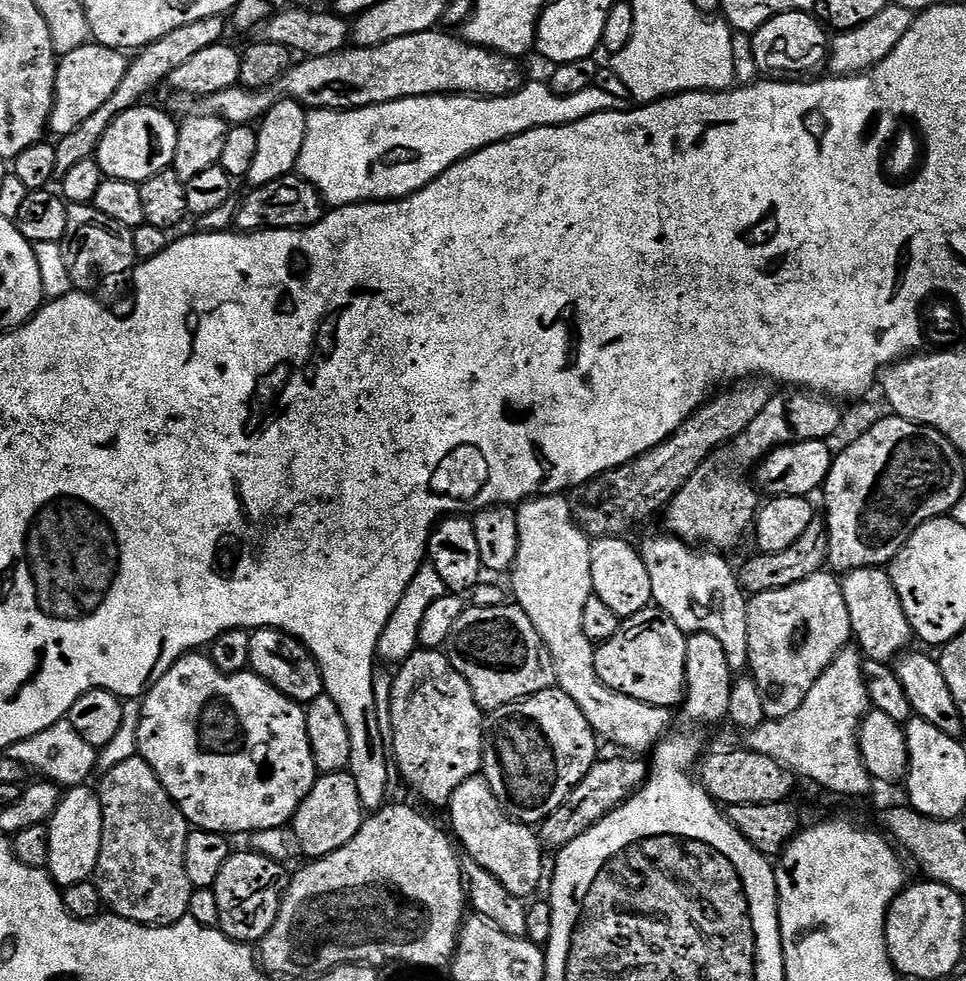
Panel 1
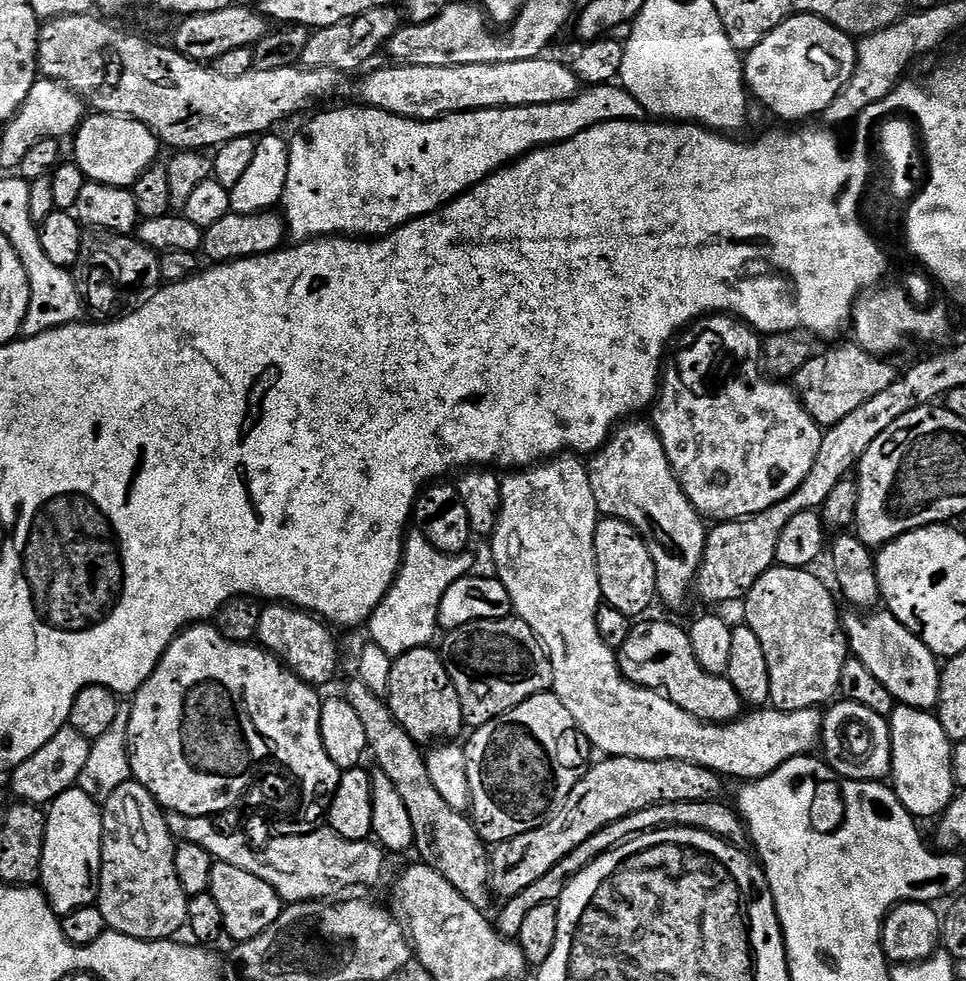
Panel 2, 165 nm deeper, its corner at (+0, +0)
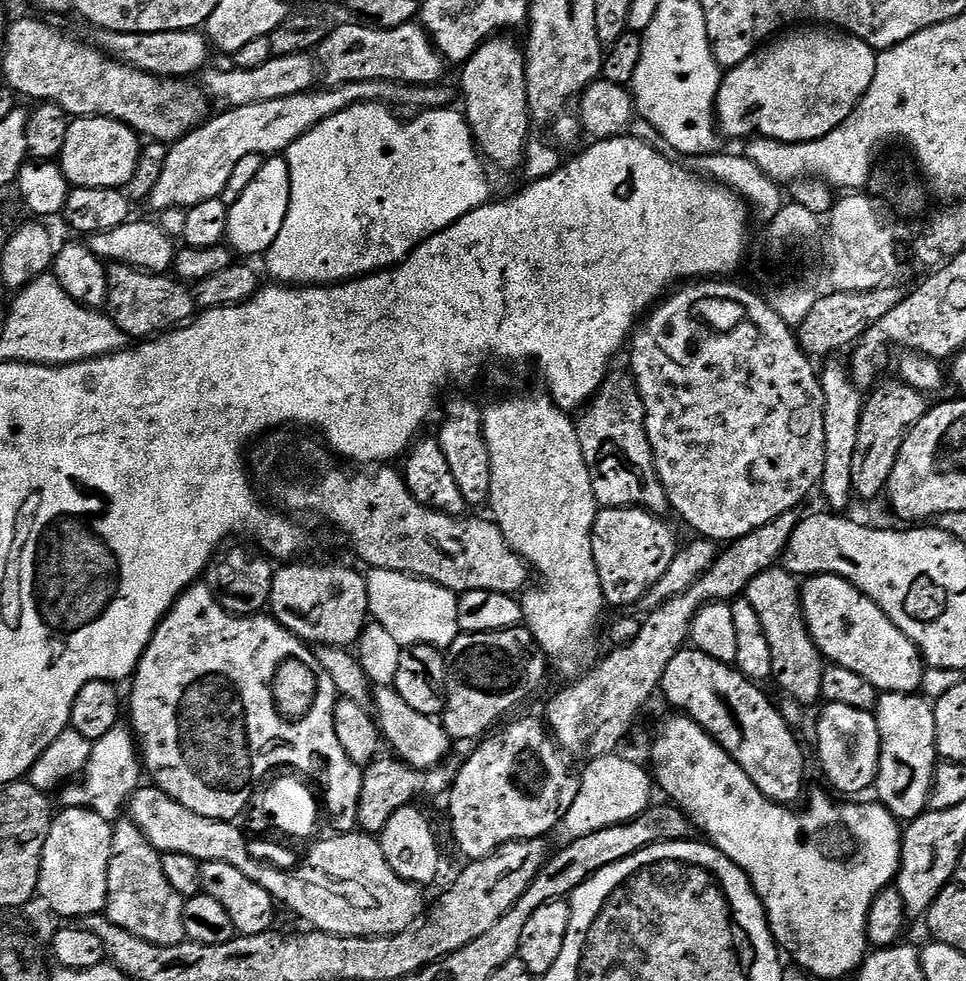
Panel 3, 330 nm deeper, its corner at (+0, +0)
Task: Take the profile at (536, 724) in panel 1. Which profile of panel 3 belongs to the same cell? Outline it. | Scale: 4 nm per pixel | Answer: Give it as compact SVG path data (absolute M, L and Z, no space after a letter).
M516 720L507 724L473 747L477 748L469 754L464 765L459 765L456 780L446 796L448 816L452 819L452 836L461 854L468 856L464 858L469 861L486 858L502 844L515 840L538 840L547 837L547 832L555 833L570 806L574 806L574 798L578 798L580 781L574 772L572 776L568 769L569 761L551 731L536 720Z

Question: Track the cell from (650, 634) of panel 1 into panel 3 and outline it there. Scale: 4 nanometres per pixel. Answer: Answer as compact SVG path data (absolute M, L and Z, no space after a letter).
M691 646L681 648L678 654L674 654L674 662L666 666L666 674L662 678L659 691L673 704L677 713L688 716L707 736L712 736L742 770L758 786L758 790L767 800L773 800L776 804L792 806L796 799L804 792L804 752L796 741L793 725L787 724L779 707L763 692L761 685L755 680L748 680L731 664L723 664L710 654Z

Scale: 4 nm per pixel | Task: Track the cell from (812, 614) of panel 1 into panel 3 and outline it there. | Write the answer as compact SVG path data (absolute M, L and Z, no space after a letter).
M777 566L758 574L758 578L750 582L746 599L750 606L754 606L754 610L758 610L762 630L766 630L766 638L770 641L770 654L774 654L774 684L785 692L783 695L787 699L795 700L801 706L809 706L808 704L819 701L822 697L822 674L826 661L812 641L812 635L804 621L804 609L800 602L801 591L797 577Z

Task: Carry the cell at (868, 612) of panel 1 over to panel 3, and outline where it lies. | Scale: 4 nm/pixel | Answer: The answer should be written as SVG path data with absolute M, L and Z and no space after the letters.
M830 360L821 369L820 377L823 386L823 429L826 441L826 459L823 463L823 478L820 492L824 494L825 504L833 513L842 514L850 504L853 491L853 460L855 443L858 442L858 422L863 408L864 396L861 389L853 383L851 373L838 363Z

